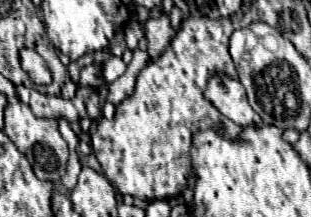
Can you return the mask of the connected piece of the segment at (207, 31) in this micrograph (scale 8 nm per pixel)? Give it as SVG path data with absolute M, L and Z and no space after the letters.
M187 17L181 29L177 31L175 39L171 41L171 47L159 59L149 61L149 65L137 77L135 91L117 105L113 117L113 131L109 131L105 137L101 135L99 143L93 145L93 153L101 163L105 177L117 187L121 195L131 195L141 201L177 197L187 187L191 177L189 147L191 147L193 133L199 129L219 129L221 133L227 133L227 137L239 135L239 127L233 121L229 121L225 115L221 115L203 97L203 87L211 71L224 71L230 77L237 78L235 65L229 55L229 37L233 31L235 27L229 19L211 21L207 17L199 17L199 19Z

